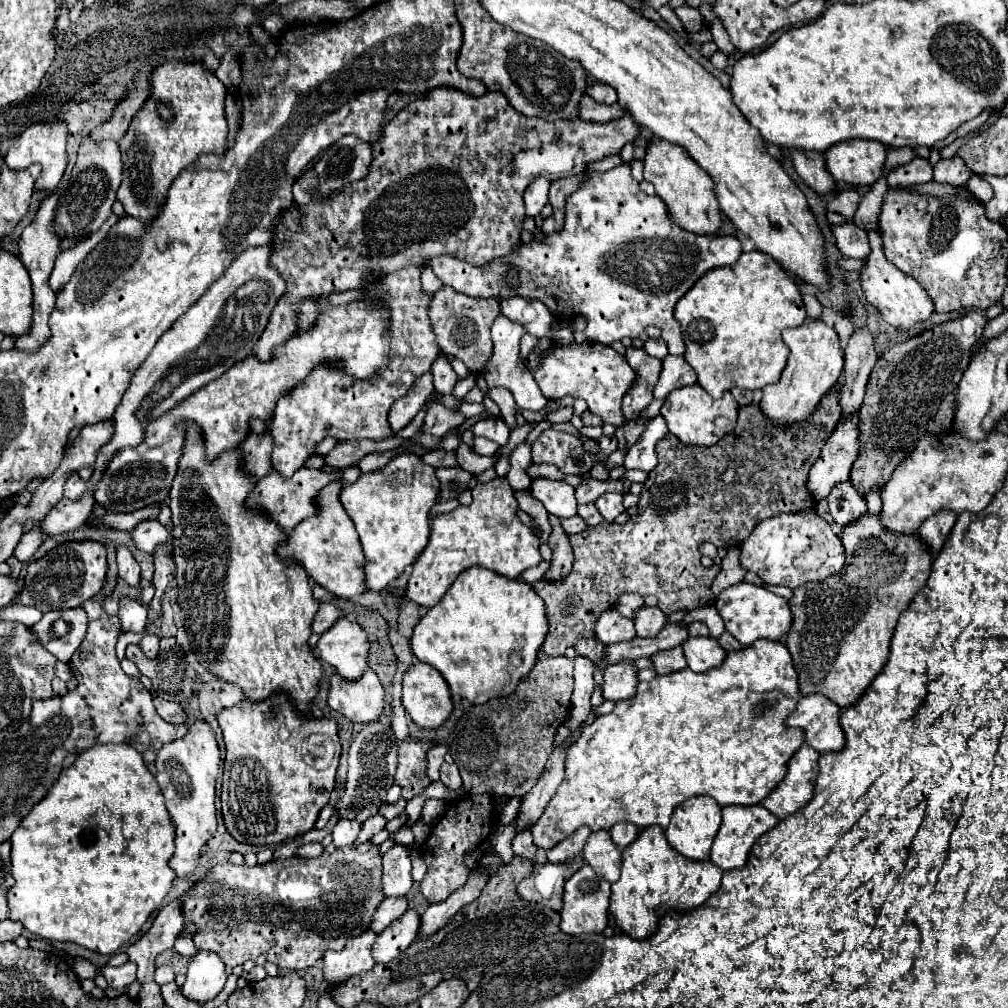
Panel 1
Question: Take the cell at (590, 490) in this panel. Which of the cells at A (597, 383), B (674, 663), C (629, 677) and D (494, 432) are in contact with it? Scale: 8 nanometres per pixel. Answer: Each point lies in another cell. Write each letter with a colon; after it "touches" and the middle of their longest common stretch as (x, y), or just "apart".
A: apart
B: apart
C: apart
D: apart

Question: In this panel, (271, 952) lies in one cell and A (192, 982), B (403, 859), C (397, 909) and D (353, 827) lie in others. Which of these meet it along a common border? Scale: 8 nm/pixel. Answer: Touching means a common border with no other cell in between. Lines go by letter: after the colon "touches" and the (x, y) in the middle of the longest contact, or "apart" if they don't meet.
A: touches (214, 954)
B: touches (381, 877)
C: touches (375, 912)
D: touches (344, 846)

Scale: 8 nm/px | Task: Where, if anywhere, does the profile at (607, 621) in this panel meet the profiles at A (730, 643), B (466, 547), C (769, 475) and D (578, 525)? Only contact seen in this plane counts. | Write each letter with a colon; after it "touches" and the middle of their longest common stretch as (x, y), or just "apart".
A: apart
B: apart
C: touches (598, 617)
D: apart

